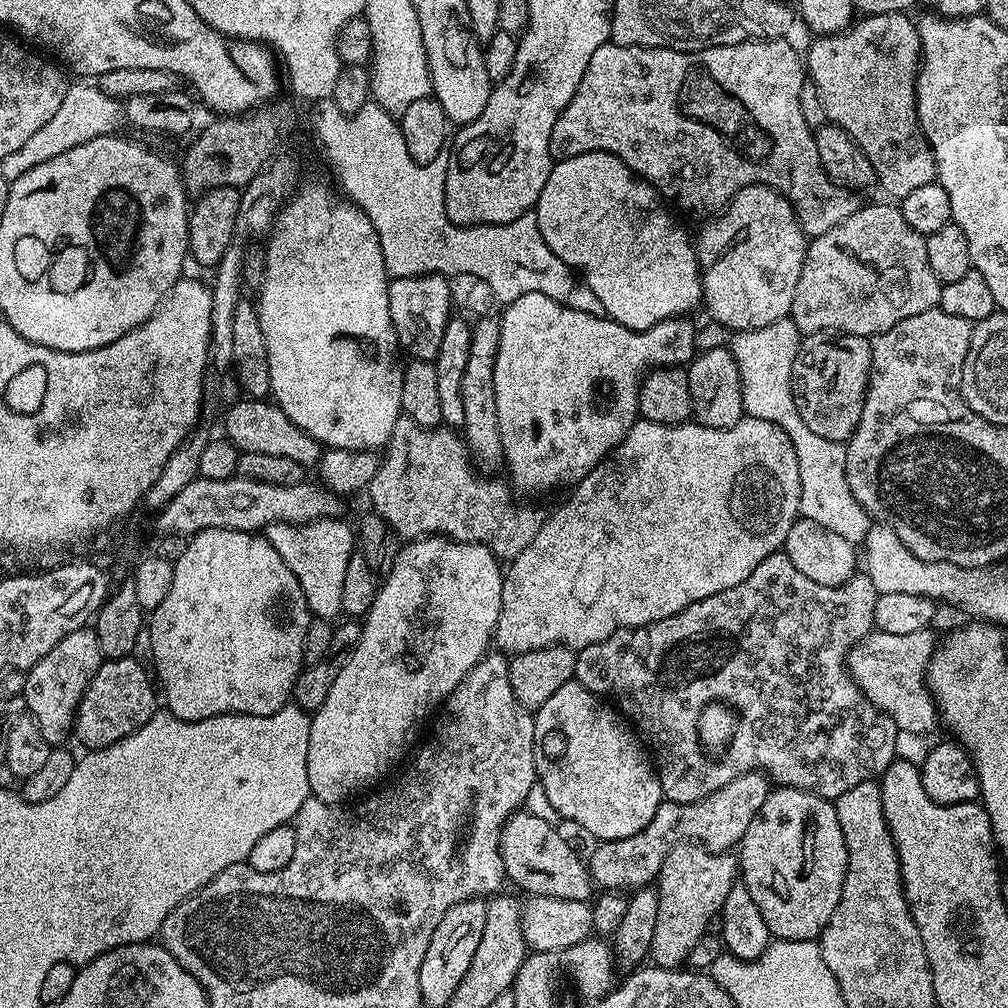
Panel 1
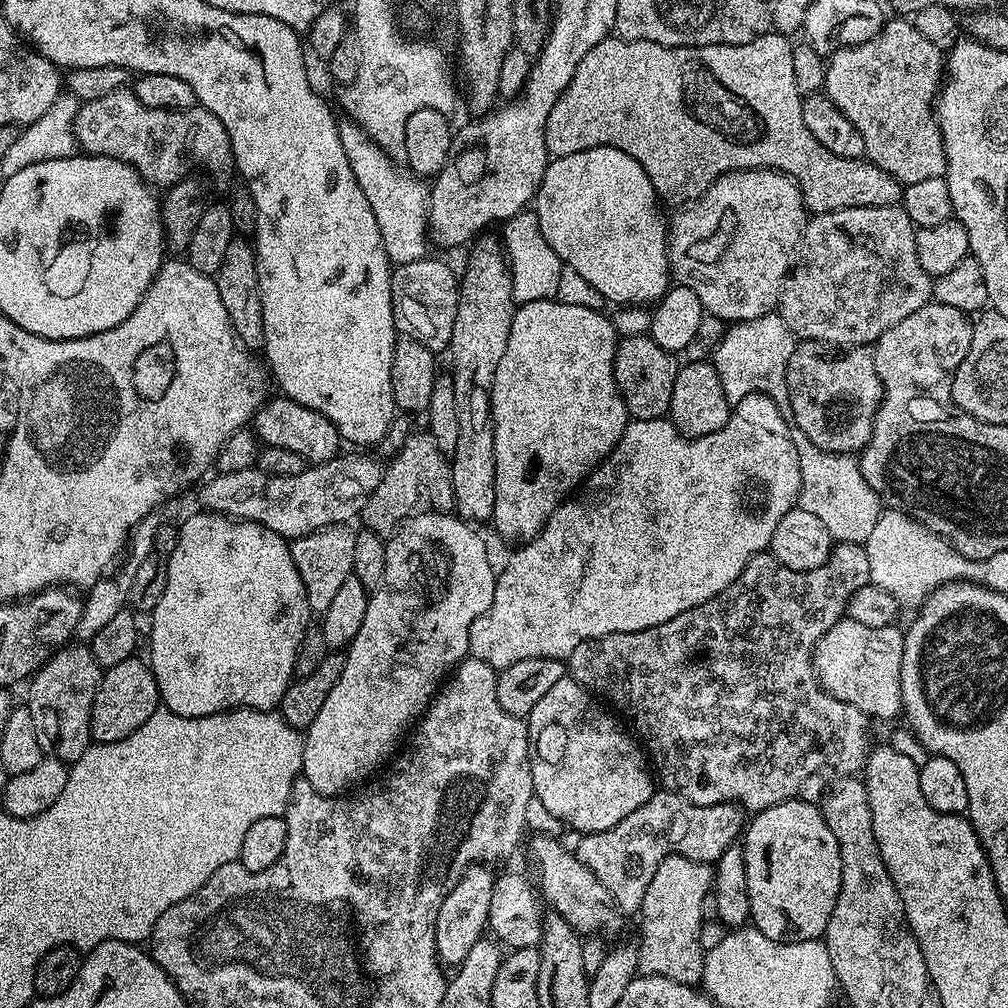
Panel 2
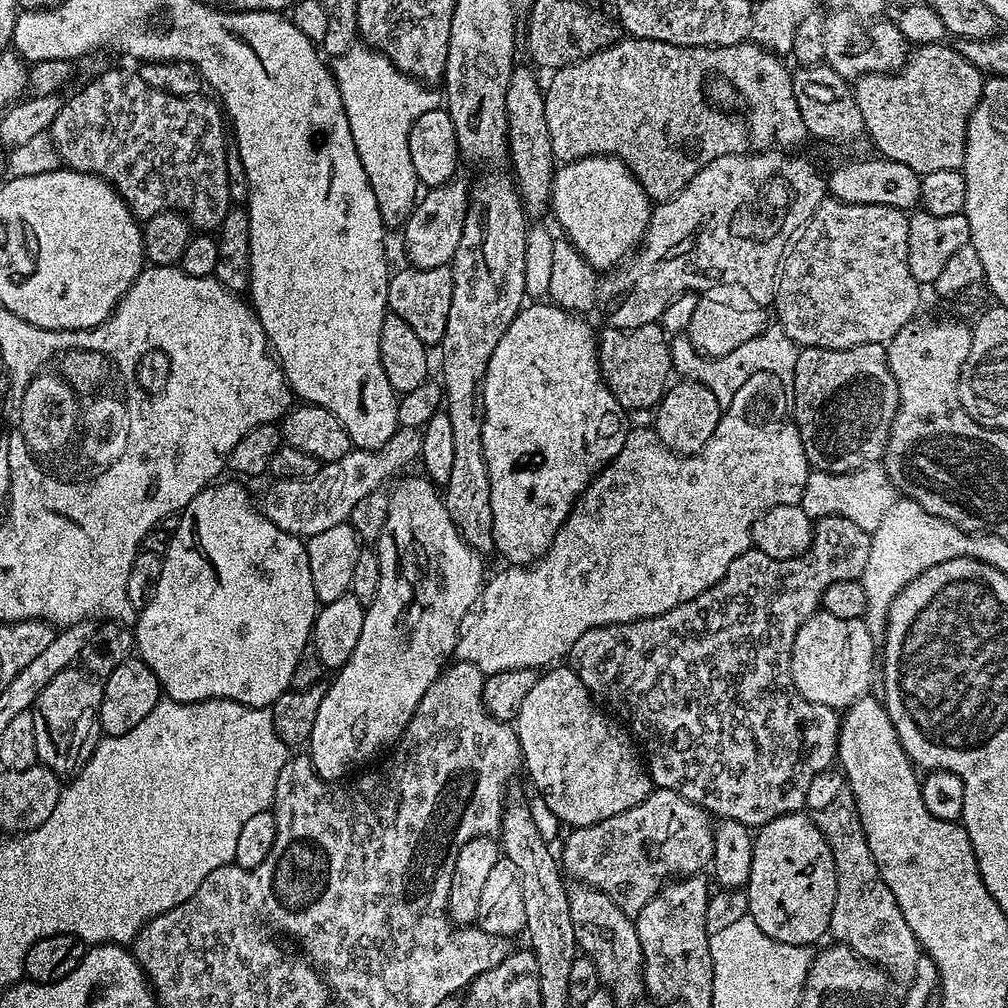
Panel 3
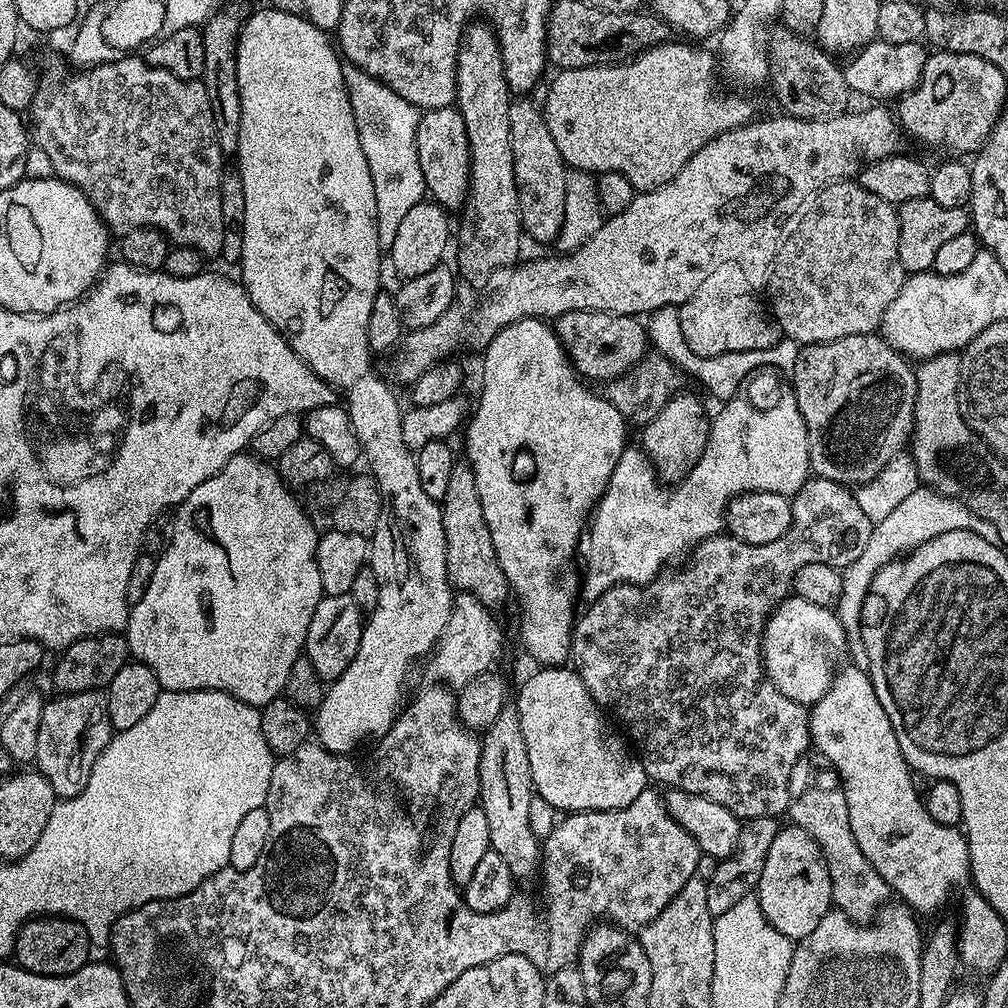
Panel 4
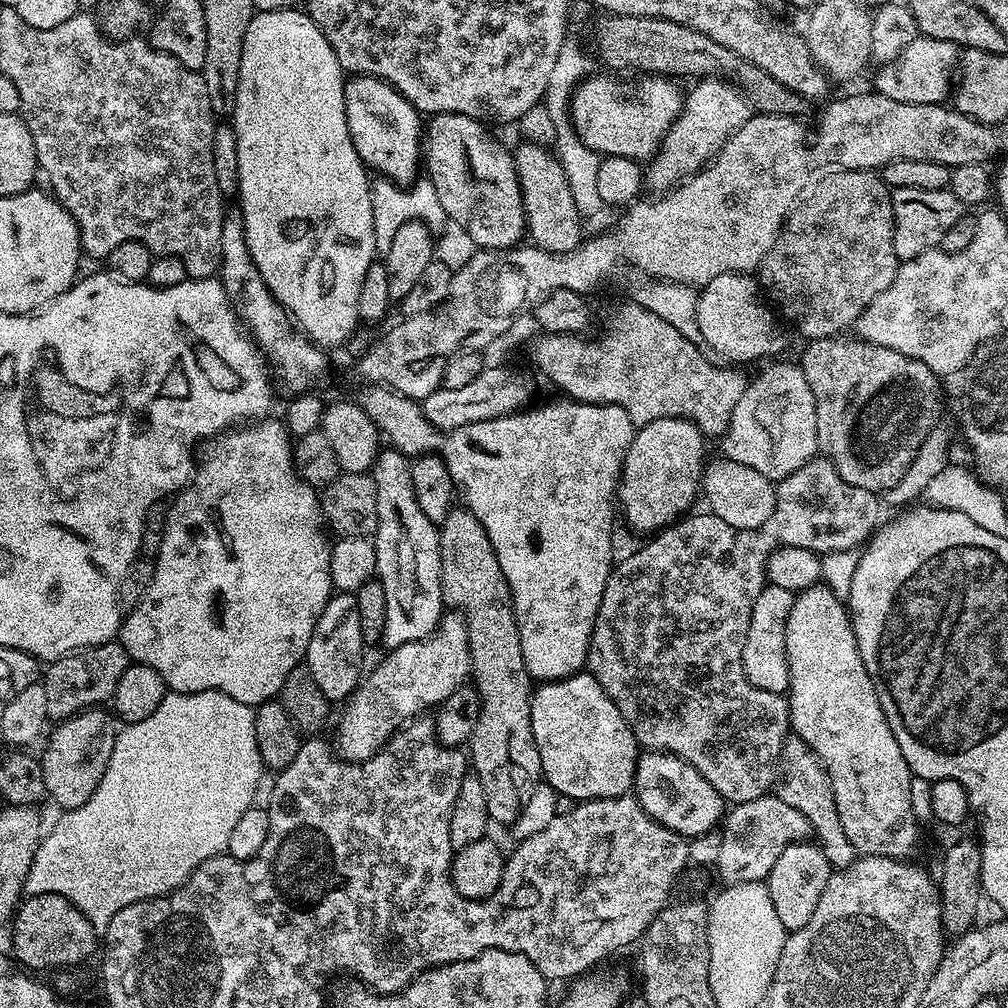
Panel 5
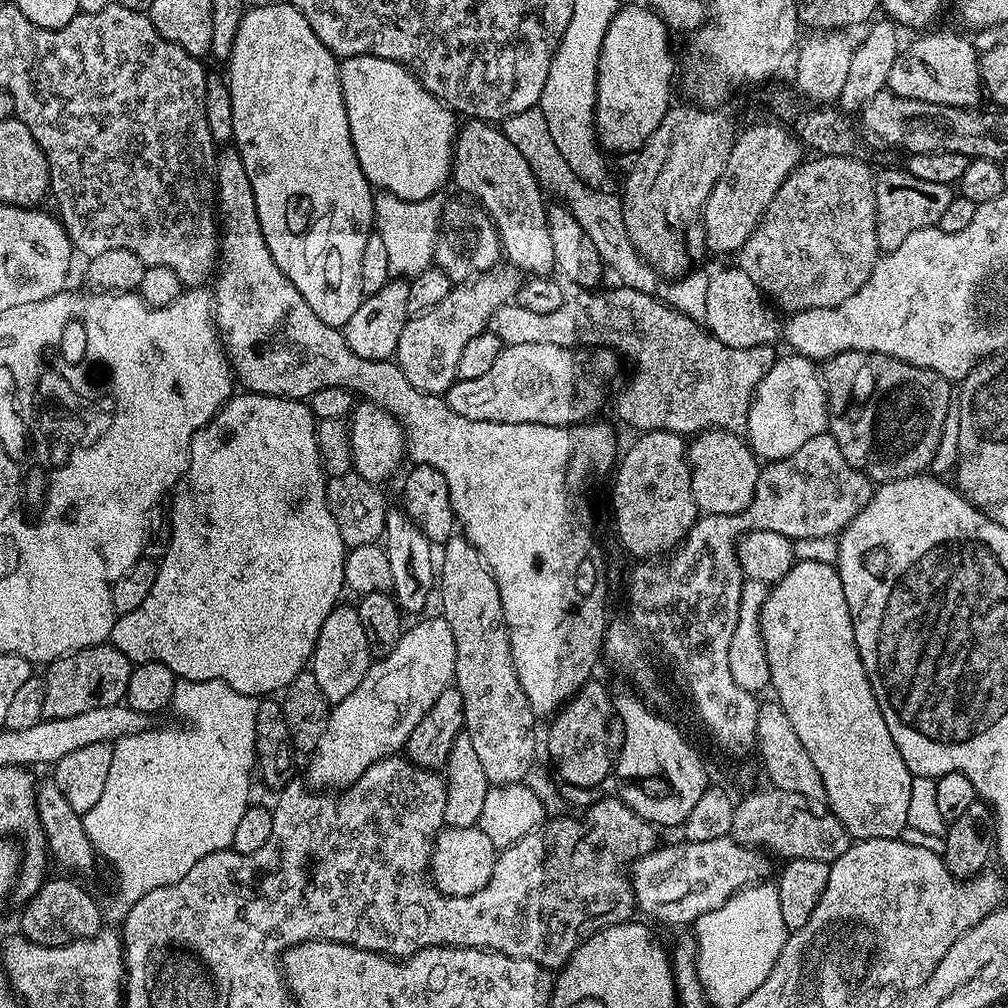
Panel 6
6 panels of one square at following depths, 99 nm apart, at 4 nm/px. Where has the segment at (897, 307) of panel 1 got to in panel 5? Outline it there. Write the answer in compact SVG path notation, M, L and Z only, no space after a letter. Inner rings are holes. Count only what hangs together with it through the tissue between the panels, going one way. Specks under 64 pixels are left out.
M832 170L811 181L810 187L805 191L802 199L788 215L784 227L781 228L775 242L772 243L772 248L764 255L764 261L760 263L758 284L763 295L778 309L779 315L785 321L788 319L804 335L804 338L808 340L826 340L839 337L843 333L840 332L843 328L851 329L855 325L856 319L864 313L866 306L870 306L870 302L874 302L874 298L878 298L878 294L882 294L882 290L886 290L886 286L890 286L890 282L894 282L897 267L898 261L894 254L894 226L892 225L892 194L888 185L872 170L858 172Z

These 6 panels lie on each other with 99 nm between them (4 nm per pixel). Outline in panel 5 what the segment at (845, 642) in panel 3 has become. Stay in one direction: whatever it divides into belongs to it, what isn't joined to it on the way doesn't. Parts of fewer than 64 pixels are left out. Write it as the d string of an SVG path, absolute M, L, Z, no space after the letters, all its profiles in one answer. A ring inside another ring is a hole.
M765 583L762 594L758 594L752 607L750 626L746 630L746 638L742 646L742 670L748 681L758 686L758 690L787 693L788 663L784 653L784 631L793 599L794 593L790 590L782 590L782 586Z

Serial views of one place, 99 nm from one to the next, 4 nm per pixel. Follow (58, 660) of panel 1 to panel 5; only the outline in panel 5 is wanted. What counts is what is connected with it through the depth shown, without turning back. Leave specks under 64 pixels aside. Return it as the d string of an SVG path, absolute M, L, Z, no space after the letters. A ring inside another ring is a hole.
M97 706L85 708L75 716L59 721L53 728L56 729L53 732L51 729L46 736L48 745L44 748L44 756L39 757L44 790L47 799L52 799L60 810L77 808L88 801L90 794L94 794L98 782L102 782L102 774L106 774L106 766L114 750L118 724L111 711Z

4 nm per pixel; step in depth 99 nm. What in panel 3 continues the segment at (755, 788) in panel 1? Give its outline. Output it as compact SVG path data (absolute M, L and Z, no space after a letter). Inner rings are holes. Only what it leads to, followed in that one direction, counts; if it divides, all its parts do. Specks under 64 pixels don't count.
M653 787L651 791L649 791L648 797L642 800L638 806L634 806L630 810L626 810L622 814L608 816L602 822L591 824L585 828L573 827L571 831L569 831L572 833L564 840L564 856L562 852L563 871L565 873L572 872L573 878L581 885L589 888L599 888L600 891L605 892L626 915L635 917L636 913L642 910L642 906L646 906L646 902L650 902L650 898L654 898L654 894L658 894L658 890L664 887L670 878L694 876L703 873L705 871L703 868L707 869L709 865L711 865L712 851L714 850L714 838L712 837L714 828L711 823L708 825L708 820L710 821L709 813L705 812L703 808L699 808L696 804L691 804L691 802L679 796L674 790Z

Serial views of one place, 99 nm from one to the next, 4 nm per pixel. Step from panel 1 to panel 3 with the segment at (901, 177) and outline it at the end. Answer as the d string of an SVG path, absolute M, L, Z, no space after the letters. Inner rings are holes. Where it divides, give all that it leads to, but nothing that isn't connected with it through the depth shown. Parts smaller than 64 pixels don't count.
M937 42L913 47L909 51L908 61L900 67L899 72L866 74L854 84L858 110L862 110L864 132L880 151L877 153L883 159L910 166L910 170L921 177L934 174L934 170L963 169L968 119L984 93L985 73L975 68L955 47L947 48L946 45Z

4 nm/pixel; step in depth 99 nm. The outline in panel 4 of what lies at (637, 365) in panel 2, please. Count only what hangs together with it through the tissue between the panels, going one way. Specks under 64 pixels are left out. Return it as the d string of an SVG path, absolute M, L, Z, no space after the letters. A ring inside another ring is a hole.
M579 308L555 317L554 327L556 337L568 353L572 367L589 381L607 382L619 376L627 376L650 352L648 329L635 316L591 312L589 308Z

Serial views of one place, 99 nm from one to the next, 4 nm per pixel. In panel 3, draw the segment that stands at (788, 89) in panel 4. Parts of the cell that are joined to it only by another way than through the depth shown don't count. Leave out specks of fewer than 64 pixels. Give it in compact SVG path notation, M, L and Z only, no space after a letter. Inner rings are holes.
M821 62L808 67L797 67L792 72L792 85L800 117L809 137L817 136L820 140L833 140L834 143L840 144L843 140L852 140L864 132L862 110L858 110L853 85L827 64Z

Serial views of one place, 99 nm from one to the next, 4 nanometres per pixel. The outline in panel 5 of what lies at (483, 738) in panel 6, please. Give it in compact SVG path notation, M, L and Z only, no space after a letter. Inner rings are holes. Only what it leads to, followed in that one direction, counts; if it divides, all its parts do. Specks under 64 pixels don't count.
M452 507L438 531L441 593L449 609L464 614L472 663L470 680L480 695L480 713L470 741L470 768L486 793L489 821L512 826L542 780L538 746L530 730L534 681L522 658L512 591L482 522L468 507Z

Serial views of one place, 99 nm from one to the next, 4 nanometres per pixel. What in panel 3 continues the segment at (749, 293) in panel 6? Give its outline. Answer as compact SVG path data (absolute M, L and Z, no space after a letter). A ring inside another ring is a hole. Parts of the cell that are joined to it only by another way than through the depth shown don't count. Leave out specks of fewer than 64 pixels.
M721 282L699 295L686 335L700 356L706 359L722 357L764 332L768 326L765 312L765 307L754 304L747 291Z

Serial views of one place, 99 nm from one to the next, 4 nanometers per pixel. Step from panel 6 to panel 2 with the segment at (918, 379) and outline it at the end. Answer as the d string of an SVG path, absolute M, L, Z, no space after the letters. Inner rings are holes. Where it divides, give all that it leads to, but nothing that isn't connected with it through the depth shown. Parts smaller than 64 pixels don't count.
M800 340L786 366L786 386L788 405L794 410L794 418L798 418L798 426L807 440L814 442L814 446L823 452L863 452L870 442L874 420L884 400L884 387L878 378L871 351L860 346L834 350L833 345L824 344L820 340Z

